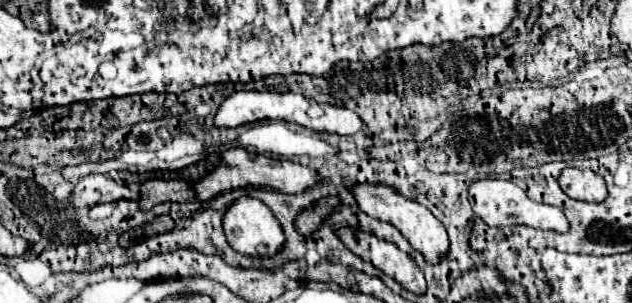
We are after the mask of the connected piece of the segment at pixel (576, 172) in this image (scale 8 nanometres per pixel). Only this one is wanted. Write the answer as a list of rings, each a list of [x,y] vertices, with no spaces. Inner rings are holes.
[[[565,168],[559,176],[559,186],[569,198],[575,198],[575,200],[603,202],[607,198],[605,180],[593,170]]]

